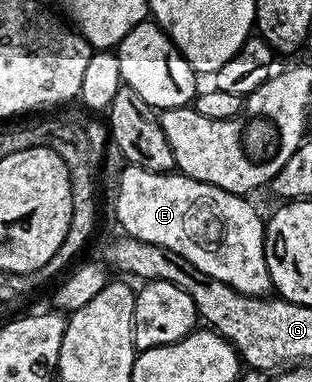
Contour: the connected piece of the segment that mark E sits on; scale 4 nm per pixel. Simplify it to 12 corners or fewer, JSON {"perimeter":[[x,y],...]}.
{"perimeter":[[130,164],[115,216],[248,296],[272,280],[250,199]]}

